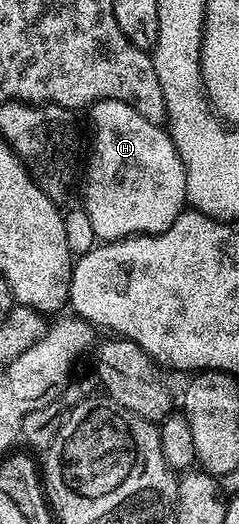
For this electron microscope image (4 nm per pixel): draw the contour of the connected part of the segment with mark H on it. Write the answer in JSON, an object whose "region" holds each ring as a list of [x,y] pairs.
{"region":[[[100,100],[92,105],[92,112],[93,157],[89,160],[89,173],[85,176],[83,207],[91,218],[91,226],[95,226],[98,241],[124,240],[126,236],[166,232],[187,204],[185,164],[173,145],[173,139],[162,125],[147,122],[139,110],[118,100]]]}

